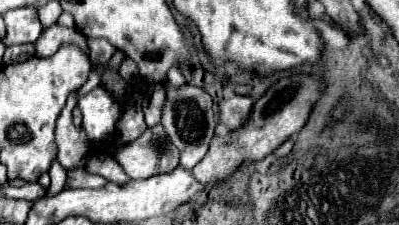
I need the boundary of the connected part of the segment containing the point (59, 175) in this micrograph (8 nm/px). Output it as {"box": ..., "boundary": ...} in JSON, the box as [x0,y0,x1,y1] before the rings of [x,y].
{"box":[45,161,67,197],"boundary":[[[53,161],[51,169],[49,169],[49,177],[51,177],[51,185],[45,193],[45,197],[53,197],[57,193],[63,191],[63,185],[65,185],[65,177],[67,177],[67,171],[61,167],[59,161]]]}

